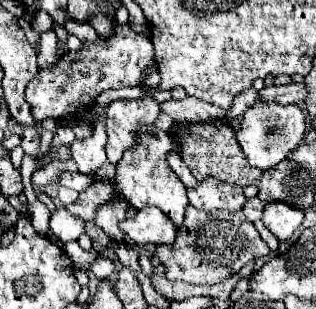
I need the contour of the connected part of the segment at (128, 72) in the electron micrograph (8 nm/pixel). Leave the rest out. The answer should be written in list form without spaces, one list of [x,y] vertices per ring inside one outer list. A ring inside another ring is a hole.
[[[115,25],[115,35],[111,39],[101,39],[97,43],[83,43],[81,51],[63,55],[59,63],[51,69],[39,69],[25,91],[25,99],[31,105],[33,117],[37,121],[45,117],[55,119],[75,119],[83,107],[95,101],[103,89],[139,85],[141,75],[147,65],[153,63],[153,45],[147,35],[135,33],[129,25]]]

